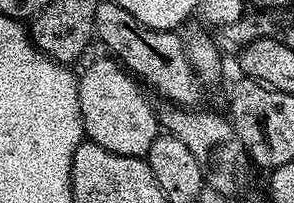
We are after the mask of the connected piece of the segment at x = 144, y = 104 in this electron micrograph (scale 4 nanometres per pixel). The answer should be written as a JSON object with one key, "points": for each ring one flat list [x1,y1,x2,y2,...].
{"points":[[95,60,82,73,78,73,79,105,83,131,92,144,113,154,146,157,149,146,161,134,156,109,139,93,141,84,118,60]]}

